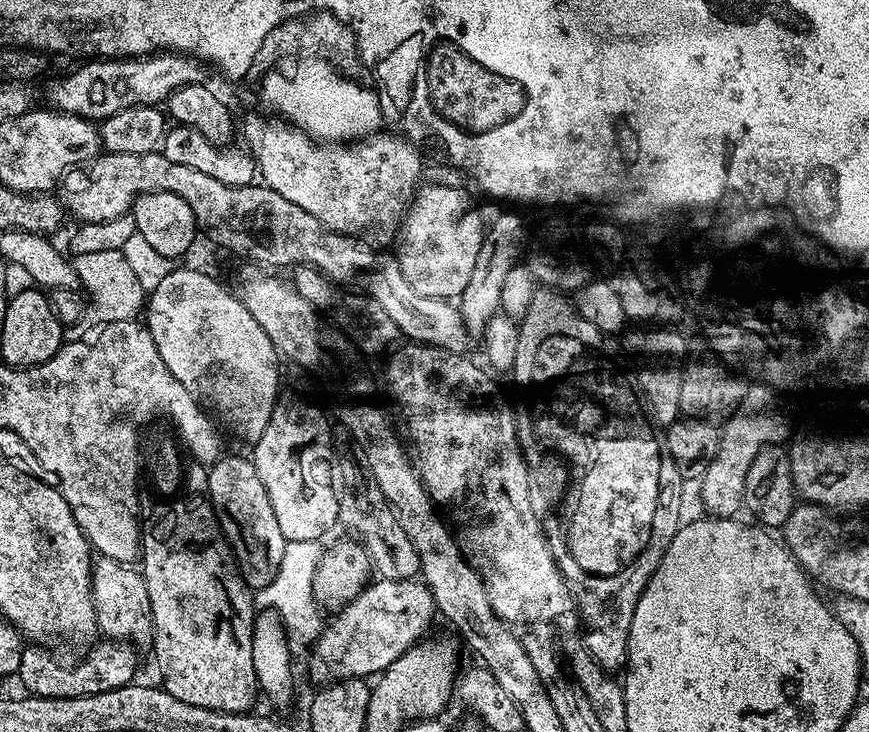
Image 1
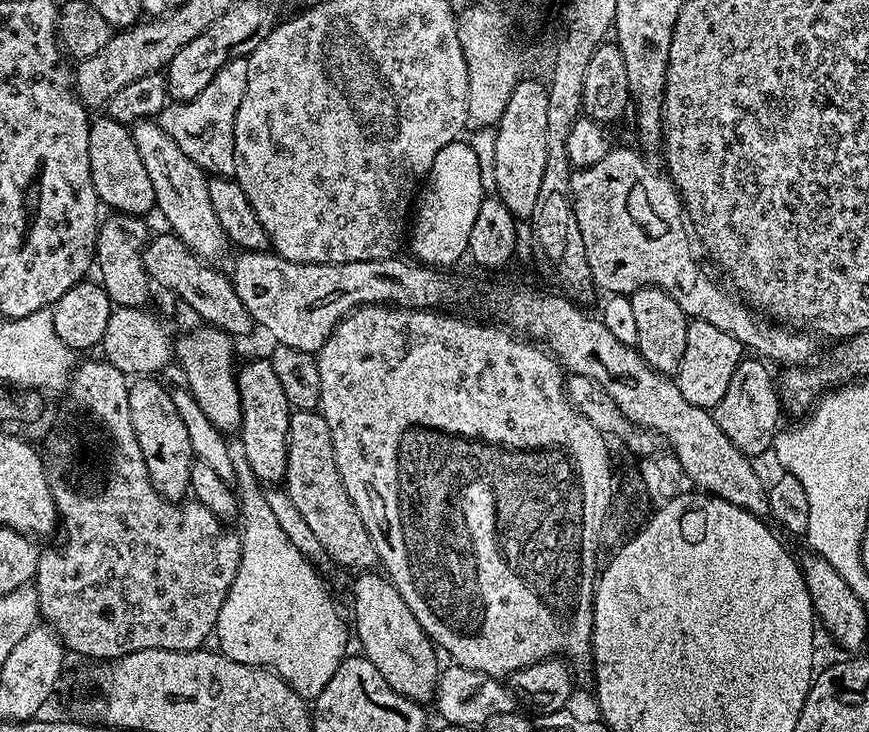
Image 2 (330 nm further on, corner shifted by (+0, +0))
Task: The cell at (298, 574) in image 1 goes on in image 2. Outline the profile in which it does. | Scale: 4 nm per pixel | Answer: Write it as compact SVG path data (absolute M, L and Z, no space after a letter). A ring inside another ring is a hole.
M259 487L248 488L244 492L242 500L242 516L244 512L244 536L242 535L242 559L240 561L240 571L236 574L236 580L230 586L228 591L228 599L222 606L220 611L220 619L216 622L214 629L215 639L220 639L218 645L219 651L225 656L229 656L234 662L242 662L243 664L251 664L258 668L266 668L281 676L288 684L292 685L292 689L297 694L304 697L305 700L315 701L317 696L322 694L322 690L326 686L326 682L330 682L330 678L334 678L334 670L338 670L341 660L346 655L344 647L348 644L348 636L344 633L344 624L340 621L340 616L336 613L336 608L332 605L332 600L328 597L328 592L322 585L316 581L316 576L311 572L309 561L304 559L300 551L293 544L288 543L286 534L282 534L282 526L278 526L278 518L274 518L274 510L270 510L268 505L268 497Z

